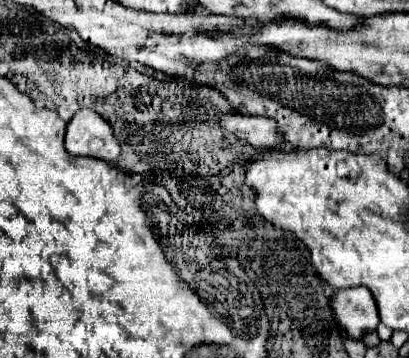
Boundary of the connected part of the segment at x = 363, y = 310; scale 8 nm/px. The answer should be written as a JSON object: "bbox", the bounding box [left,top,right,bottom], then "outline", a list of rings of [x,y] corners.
{"bbox":[333,287,379,339],"outline":[[[351,287],[337,291],[333,297],[333,313],[347,329],[351,339],[361,339],[379,325],[375,299],[367,287]]]}

